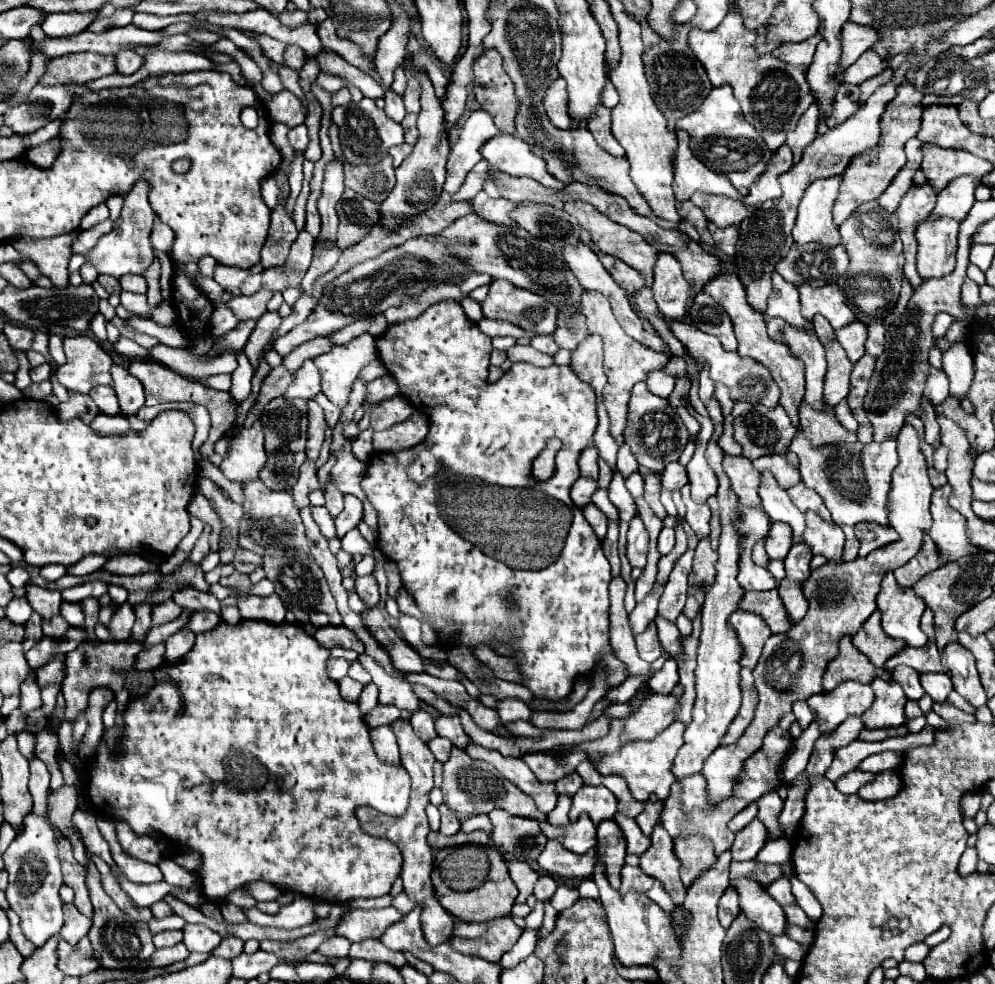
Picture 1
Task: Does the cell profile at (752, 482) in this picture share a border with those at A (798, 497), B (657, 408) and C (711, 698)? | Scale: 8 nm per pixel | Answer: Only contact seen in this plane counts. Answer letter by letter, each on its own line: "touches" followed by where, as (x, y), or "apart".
A: apart
B: apart
C: touches (729, 478)

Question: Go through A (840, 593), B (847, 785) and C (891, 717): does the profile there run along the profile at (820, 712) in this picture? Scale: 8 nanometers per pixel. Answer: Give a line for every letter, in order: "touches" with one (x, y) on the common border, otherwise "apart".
A: touches (815, 694)
B: apart
C: touches (873, 698)

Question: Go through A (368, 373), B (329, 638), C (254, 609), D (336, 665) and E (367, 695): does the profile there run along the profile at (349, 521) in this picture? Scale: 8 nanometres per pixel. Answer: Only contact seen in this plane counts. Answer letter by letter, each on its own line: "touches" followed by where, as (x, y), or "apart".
A: apart
B: apart
C: apart
D: apart
E: apart

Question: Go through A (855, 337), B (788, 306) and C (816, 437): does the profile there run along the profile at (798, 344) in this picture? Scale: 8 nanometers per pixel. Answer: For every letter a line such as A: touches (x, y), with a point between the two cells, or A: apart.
A: apart
B: touches (789, 323)
C: touches (812, 405)

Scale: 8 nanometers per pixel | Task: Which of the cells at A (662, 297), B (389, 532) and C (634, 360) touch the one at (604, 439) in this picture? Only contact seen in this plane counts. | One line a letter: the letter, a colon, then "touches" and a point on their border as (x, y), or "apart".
A: apart
B: touches (597, 422)
C: touches (609, 422)

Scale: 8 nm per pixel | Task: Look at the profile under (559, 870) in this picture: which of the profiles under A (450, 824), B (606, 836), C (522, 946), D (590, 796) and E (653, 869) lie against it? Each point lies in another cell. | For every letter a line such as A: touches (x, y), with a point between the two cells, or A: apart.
A: apart
B: touches (596, 855)
C: apart
D: apart
E: apart

